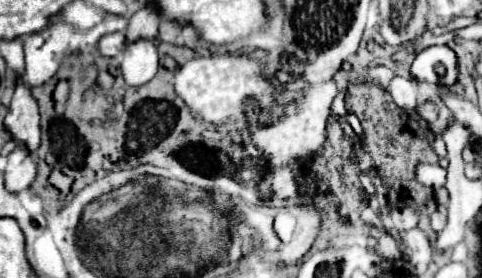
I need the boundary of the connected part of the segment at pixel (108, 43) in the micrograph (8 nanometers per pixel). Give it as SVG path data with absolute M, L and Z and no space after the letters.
M123 31L111 33L99 41L99 53L105 57L115 57L121 51L125 51L125 47L127 47L127 37Z

